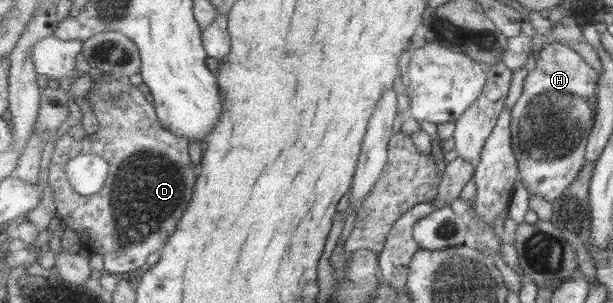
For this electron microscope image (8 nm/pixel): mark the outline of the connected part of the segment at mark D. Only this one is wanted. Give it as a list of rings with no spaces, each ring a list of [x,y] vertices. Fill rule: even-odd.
[[[101,74],[101,77],[102,75],[105,80],[91,89],[91,96],[96,100],[95,114],[99,118],[100,130],[97,134],[85,135],[81,141],[69,135],[70,132],[59,137],[53,163],[49,168],[49,180],[63,225],[77,233],[83,247],[89,248],[94,254],[102,254],[105,272],[114,275],[139,270],[148,264],[153,254],[164,251],[167,241],[177,232],[181,218],[193,202],[194,186],[198,184],[201,168],[193,167],[195,164],[189,150],[192,140],[167,130],[159,118],[156,104],[147,98],[139,85],[119,82],[119,78],[112,74]],[[111,94],[118,96],[119,100],[111,99]],[[81,154],[99,154],[111,164],[108,183],[101,192],[93,196],[79,194],[67,172],[69,162]]]

